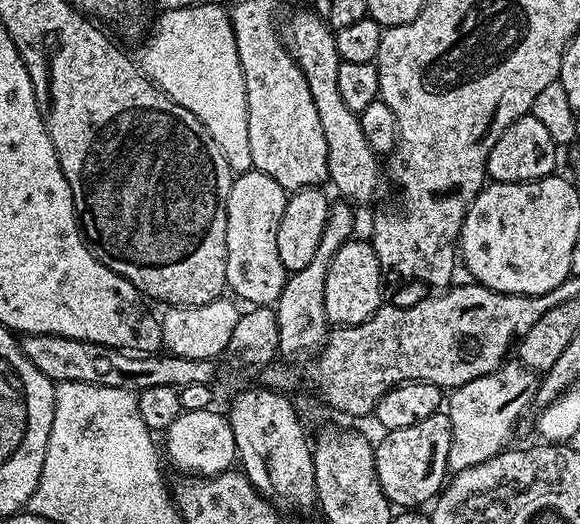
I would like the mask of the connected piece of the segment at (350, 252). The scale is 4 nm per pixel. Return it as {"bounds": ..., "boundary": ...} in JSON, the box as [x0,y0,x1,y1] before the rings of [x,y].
{"bounds":[323,240,383,327],"boundary":[[[350,240],[335,252],[331,268],[327,268],[327,284],[323,288],[325,316],[334,327],[354,326],[365,322],[383,304],[381,298],[381,277],[383,271],[373,251],[372,241]]]}

